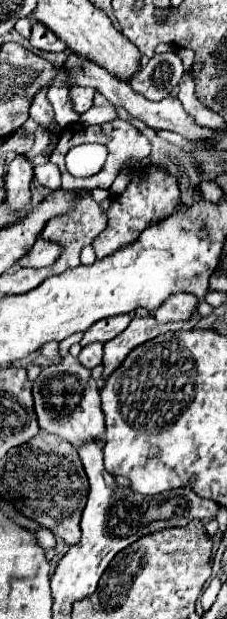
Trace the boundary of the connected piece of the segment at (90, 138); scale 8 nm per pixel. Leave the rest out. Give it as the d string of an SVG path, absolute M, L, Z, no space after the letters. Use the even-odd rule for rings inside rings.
M113 121L113 123L103 123L103 125L91 125L91 127L87 127L85 131L77 131L77 125L71 125L71 127L65 127L65 129L63 129L63 135L61 135L59 141L57 141L57 149L53 151L53 155L49 157L49 161L59 167L59 171L61 171L61 181L63 181L61 187L63 187L65 191L67 191L67 189L95 189L95 187L109 189L111 183L113 183L113 179L117 177L117 173L125 167L125 163L147 157L147 155L149 155L149 149L151 149L149 139L147 139L137 127L133 127L129 121ZM81 143L101 143L101 145L107 147L107 153L109 153L103 171L97 173L97 175L93 175L93 177L87 177L87 179L77 179L77 177L73 177L73 175L67 171L67 167L65 167L65 155L67 155L67 151L69 151L71 147L75 147L75 145L81 145Z

